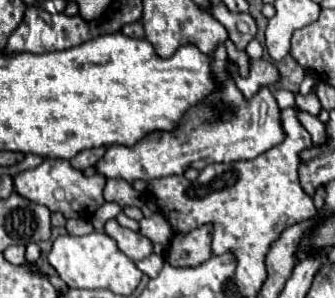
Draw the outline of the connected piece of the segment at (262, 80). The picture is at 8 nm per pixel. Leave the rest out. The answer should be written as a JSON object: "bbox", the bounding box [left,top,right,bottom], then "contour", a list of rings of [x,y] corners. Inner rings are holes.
{"bbox":[229,60,279,98],"contour":[[[253,60],[251,62],[251,72],[249,72],[247,78],[241,78],[237,74],[237,68],[231,66],[231,64],[229,64],[229,72],[233,74],[235,84],[245,94],[245,98],[251,98],[261,86],[269,86],[269,84],[273,84],[279,78],[275,66],[265,62],[265,60]]]}

